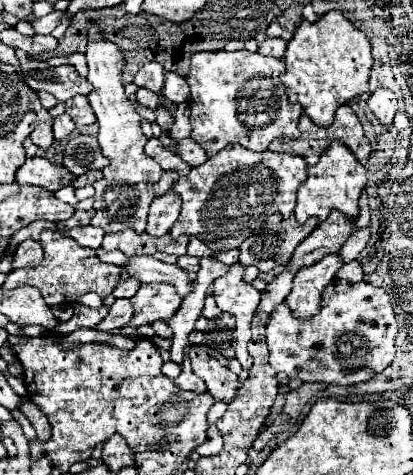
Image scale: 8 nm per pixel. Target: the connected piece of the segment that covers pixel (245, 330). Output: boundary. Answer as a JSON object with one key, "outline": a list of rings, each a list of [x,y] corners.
{"outline":[[[239,263],[231,265],[229,273],[213,283],[211,291],[217,301],[217,307],[221,311],[229,311],[237,319],[237,327],[234,330],[235,357],[241,363],[241,367],[249,371],[253,359],[247,351],[247,343],[251,339],[251,319],[259,305],[261,293],[253,289],[253,285],[243,283],[243,273],[245,273],[243,265]]]}

